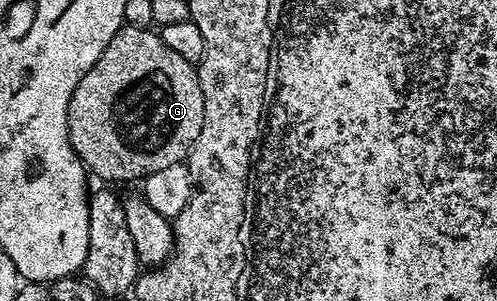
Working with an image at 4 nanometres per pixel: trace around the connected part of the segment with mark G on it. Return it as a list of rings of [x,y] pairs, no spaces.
[[[125,25],[110,37],[110,45],[102,49],[102,57],[78,81],[78,89],[74,89],[68,106],[68,136],[85,168],[95,178],[97,175],[105,179],[108,182],[105,184],[116,185],[112,183],[142,181],[150,173],[158,173],[158,169],[184,163],[194,141],[198,141],[198,133],[202,133],[203,120],[204,94],[197,64],[174,53],[155,30]]]

